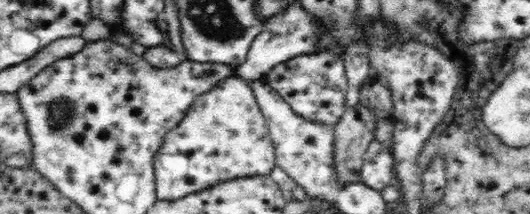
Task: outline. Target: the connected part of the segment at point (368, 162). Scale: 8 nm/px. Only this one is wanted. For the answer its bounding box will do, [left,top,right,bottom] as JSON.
[361,139,392,191]

